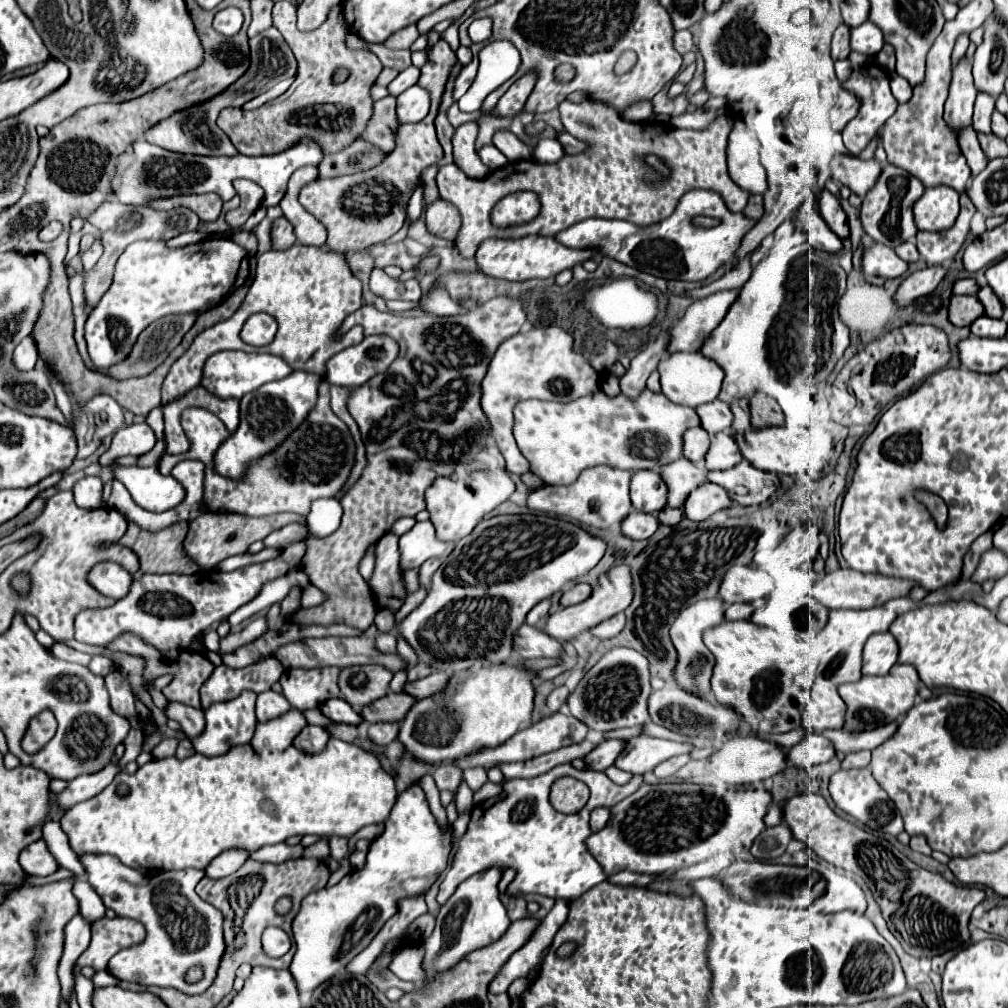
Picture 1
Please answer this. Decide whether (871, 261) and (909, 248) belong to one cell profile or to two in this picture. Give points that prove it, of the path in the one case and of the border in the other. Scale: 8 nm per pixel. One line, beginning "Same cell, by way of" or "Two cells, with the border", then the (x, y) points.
Two cells, with the border (894, 248), (894, 250), (897, 252), (897, 255), (899, 255), (899, 257), (902, 257), (904, 260), (906, 260), (906, 262), (910, 264)

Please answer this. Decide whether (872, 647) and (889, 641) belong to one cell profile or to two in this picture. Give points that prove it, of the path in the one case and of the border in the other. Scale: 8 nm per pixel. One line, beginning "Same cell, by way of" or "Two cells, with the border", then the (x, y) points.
Same cell, by way of (881, 644)

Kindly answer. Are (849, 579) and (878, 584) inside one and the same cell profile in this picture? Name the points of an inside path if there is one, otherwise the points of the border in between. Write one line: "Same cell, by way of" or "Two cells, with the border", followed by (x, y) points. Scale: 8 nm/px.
Same cell, by way of (864, 582)

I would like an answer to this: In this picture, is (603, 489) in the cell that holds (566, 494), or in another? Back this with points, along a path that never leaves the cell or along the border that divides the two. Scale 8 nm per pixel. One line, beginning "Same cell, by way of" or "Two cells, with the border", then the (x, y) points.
Same cell, by way of (584, 492)

